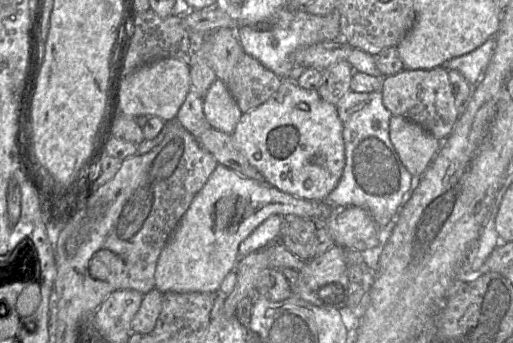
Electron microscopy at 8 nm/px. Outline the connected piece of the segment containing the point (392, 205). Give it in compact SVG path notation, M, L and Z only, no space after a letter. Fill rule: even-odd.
M350 90L338 101L337 110L343 124L345 166L338 184L325 201L335 208L365 208L382 228L382 233L387 233L386 230L393 224L402 207L402 198L413 178L390 140L392 114L384 106L380 91L357 93Z

